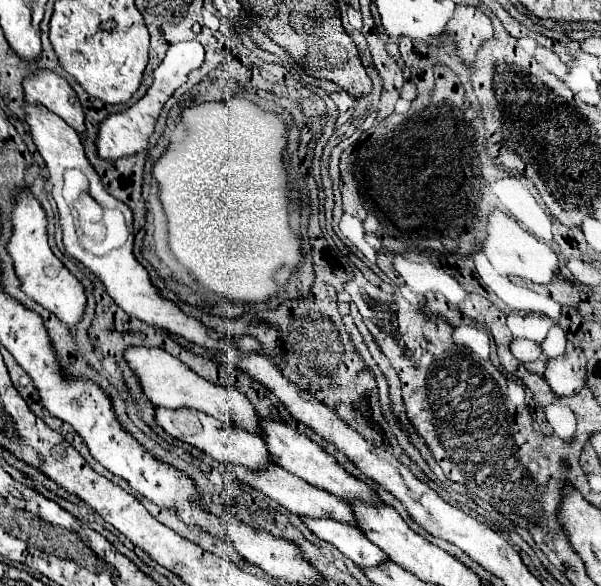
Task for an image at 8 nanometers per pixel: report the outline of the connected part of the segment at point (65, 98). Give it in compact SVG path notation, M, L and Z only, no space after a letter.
M38 70L34 76L24 78L24 94L30 104L42 104L70 124L78 134L84 132L84 112L80 100L66 78L52 70Z

